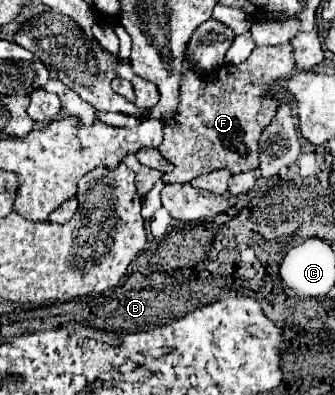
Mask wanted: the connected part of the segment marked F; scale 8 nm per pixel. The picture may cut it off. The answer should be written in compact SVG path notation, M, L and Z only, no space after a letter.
M289 43L275 47L255 47L247 61L239 65L223 65L209 75L183 71L177 115L165 123L163 143L159 147L161 155L175 167L171 173L163 175L163 181L189 183L191 179L213 169L229 169L231 173L257 169L259 135L281 105L271 85L293 73L295 59L293 47Z

